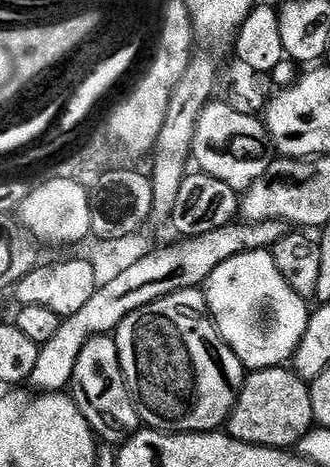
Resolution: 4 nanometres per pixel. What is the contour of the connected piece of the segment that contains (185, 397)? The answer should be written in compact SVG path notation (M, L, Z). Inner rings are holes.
M190 287L184 291L173 293L169 297L161 297L157 302L150 303L133 313L129 313L121 321L121 325L114 332L113 338L117 345L117 353L121 357L123 380L131 390L131 398L135 400L135 408L139 410L140 420L150 430L164 433L215 433L226 424L231 415L231 410L235 408L235 397L243 388L245 368L241 360L233 353L230 345L219 336L219 330L215 327L215 320L211 318L211 313L207 309L206 294L202 290Z

